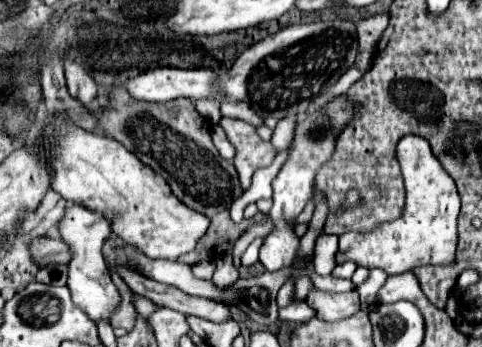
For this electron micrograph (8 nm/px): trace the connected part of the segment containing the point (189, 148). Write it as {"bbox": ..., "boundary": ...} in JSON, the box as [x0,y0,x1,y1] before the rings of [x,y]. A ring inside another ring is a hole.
{"bbox":[98,89,266,265],"boundary":[[[110,89],[110,99],[98,97],[98,103],[100,107],[114,107],[114,111],[104,111],[100,115],[98,127],[112,139],[120,141],[142,163],[150,165],[158,175],[162,175],[180,201],[184,201],[190,209],[210,217],[212,223],[208,233],[198,241],[192,253],[182,255],[178,261],[186,265],[216,261],[218,257],[232,253],[234,243],[248,227],[266,219],[264,213],[258,213],[258,217],[252,219],[242,219],[240,225],[230,219],[230,205],[242,195],[238,173],[230,161],[220,157],[210,139],[210,123],[196,111],[194,103],[188,99],[176,99],[166,105],[152,105],[146,101],[134,101],[124,89]],[[172,105],[178,107],[178,115],[170,113]]]}

